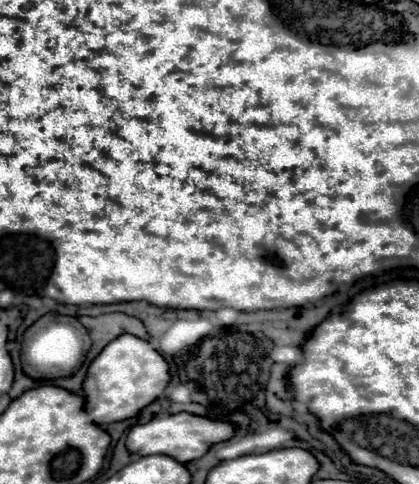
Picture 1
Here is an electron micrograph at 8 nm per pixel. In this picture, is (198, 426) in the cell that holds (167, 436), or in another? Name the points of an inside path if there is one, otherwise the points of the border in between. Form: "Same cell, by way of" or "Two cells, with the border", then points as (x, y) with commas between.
Same cell, by way of (167, 438), (179, 435)

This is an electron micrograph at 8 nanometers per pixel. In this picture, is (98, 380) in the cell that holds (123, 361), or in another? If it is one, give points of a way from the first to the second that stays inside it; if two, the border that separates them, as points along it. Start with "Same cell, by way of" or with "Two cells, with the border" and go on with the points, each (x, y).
Same cell, by way of (113, 377)

